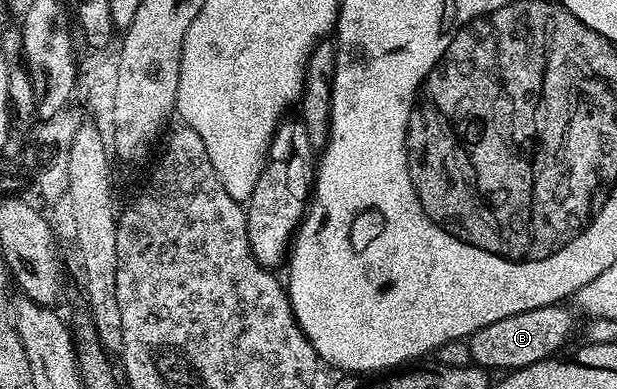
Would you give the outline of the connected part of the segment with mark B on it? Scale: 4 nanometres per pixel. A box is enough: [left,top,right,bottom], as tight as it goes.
[468,304,575,372]

